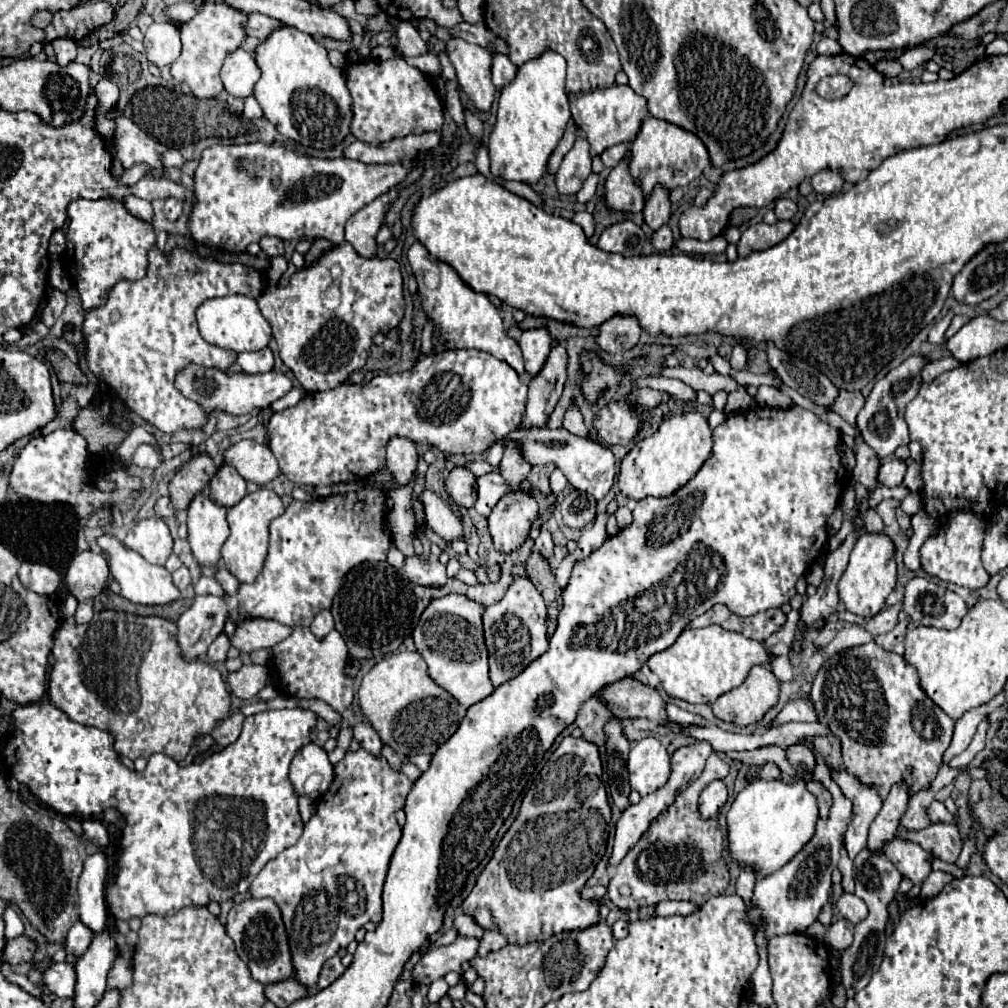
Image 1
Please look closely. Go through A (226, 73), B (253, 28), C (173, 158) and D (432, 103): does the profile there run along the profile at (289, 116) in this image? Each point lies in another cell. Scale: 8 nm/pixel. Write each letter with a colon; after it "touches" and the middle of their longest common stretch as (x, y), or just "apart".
A: touches (260, 74)
B: touches (271, 31)
C: apart
D: touches (350, 99)

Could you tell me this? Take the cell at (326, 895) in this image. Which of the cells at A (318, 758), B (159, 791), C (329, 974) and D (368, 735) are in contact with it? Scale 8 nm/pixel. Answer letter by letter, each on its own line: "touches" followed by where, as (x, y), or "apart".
A: touches (329, 783)
B: touches (274, 858)
C: touches (321, 968)
D: touches (369, 751)

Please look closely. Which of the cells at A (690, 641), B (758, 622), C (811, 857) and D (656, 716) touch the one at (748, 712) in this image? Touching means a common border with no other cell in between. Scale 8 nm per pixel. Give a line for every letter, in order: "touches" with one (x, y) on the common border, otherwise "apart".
A: touches (742, 682)
B: apart
C: apart
D: apart

